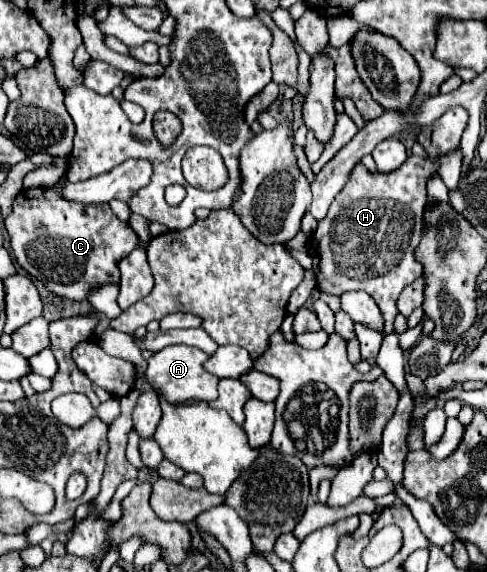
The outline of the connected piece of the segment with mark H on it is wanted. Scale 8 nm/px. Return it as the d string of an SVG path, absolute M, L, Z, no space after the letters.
M456 106L456 108L450 108L448 112L444 112L444 116L440 116L436 122L432 122L430 136L428 136L428 140L424 140L426 142L424 150L428 152L428 158L410 156L404 162L404 166L400 166L396 172L372 174L364 168L364 164L356 164L348 184L334 198L334 202L328 210L328 216L318 224L316 232L312 236L312 256L316 258L314 274L316 274L318 290L328 292L328 294L338 294L338 296L344 292L350 292L350 290L368 292L376 300L376 304L386 320L386 324L384 324L386 334L390 334L394 330L392 322L394 322L394 316L398 314L396 300L398 300L400 292L422 274L422 264L416 260L414 252L420 244L422 230L424 230L426 182L438 174L436 160L452 150L458 150L466 124L468 124L468 112L464 108Z

